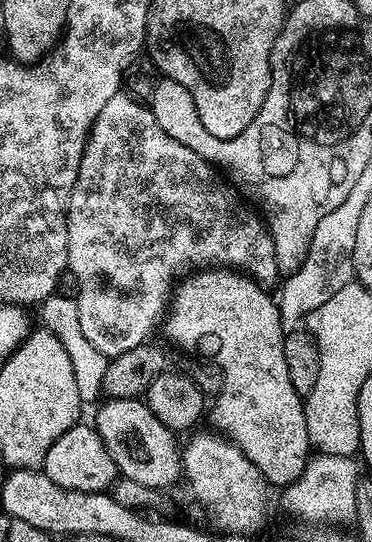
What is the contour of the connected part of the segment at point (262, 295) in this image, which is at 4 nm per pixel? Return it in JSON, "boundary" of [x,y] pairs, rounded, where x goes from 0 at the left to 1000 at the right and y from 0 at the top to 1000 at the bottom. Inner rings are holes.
{"boundary":[[[578,498],[540,507],[522,507],[508,513],[511,524],[487,528],[484,539],[470,546],[468,561],[460,565],[454,581],[441,592],[441,609],[470,629],[473,635],[505,644],[524,644],[535,651],[535,661],[562,662],[573,672],[602,685],[602,714],[581,729],[586,749],[575,755],[575,777],[602,793],[605,804],[629,815],[634,825],[659,843],[710,876],[718,897],[766,899],[782,895],[817,869],[825,851],[839,841],[839,823],[828,810],[828,788],[823,786],[823,749],[817,734],[801,727],[796,714],[785,714],[785,699],[774,694],[774,670],[763,670],[763,609],[758,605],[758,576],[747,572],[745,554],[723,548],[718,535],[694,526],[691,520],[675,520],[664,513],[640,509],[629,504],[610,504],[605,498]]]}

